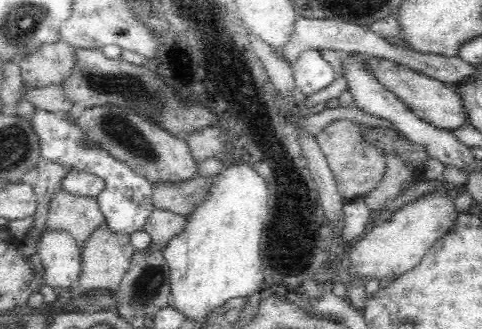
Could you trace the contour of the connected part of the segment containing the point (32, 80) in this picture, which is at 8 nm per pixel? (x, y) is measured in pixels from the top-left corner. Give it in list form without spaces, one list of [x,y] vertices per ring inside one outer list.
[[[41,43],[18,58],[25,86],[41,88],[60,82],[70,73],[73,66],[69,43]]]

